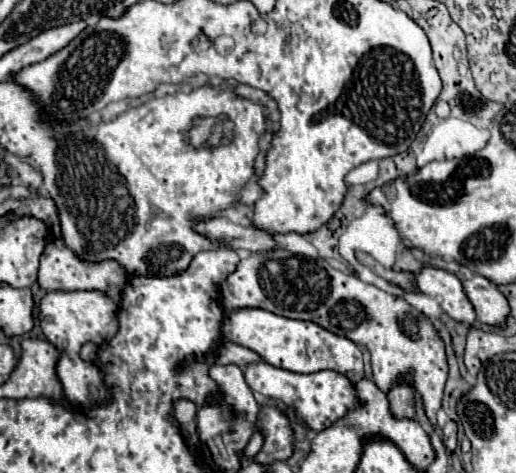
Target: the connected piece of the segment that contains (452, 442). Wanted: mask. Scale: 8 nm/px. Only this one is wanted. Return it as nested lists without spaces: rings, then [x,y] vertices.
[[[448,421],[444,427],[442,427],[442,439],[444,439],[444,445],[446,445],[446,451],[452,455],[456,451],[456,423],[454,421]]]

